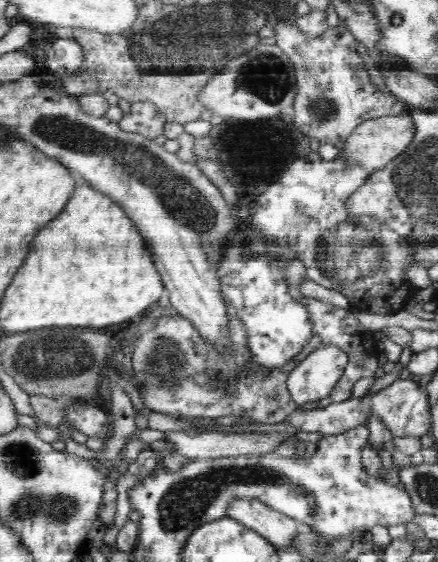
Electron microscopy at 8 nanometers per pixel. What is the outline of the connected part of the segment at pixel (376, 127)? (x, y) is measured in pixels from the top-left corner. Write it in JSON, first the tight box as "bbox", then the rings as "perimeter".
{"bbox":[340,113,415,172],"perimeter":[[[410,113],[397,116],[384,116],[378,119],[366,120],[360,123],[345,140],[345,145],[340,150],[340,157],[349,161],[351,166],[361,166],[369,172],[378,172],[391,160],[394,160],[404,151],[410,150],[413,145],[411,140],[415,135],[415,124]]]}

